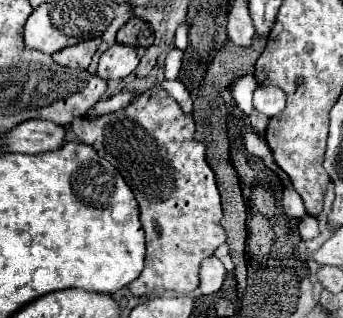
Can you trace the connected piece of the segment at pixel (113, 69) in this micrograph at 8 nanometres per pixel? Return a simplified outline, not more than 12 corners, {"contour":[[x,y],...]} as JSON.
{"contour":[[114,43],[98,63],[98,77],[124,79],[138,67],[138,51]]}

